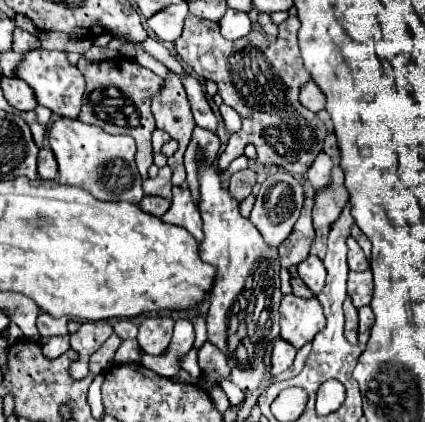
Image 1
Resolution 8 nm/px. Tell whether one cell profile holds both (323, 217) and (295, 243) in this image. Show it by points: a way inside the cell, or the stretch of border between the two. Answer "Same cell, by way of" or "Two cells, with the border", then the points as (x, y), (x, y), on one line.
Two cells, with the border (309, 255), (312, 242), (315, 238), (315, 228), (313, 227), (313, 218), (311, 215), (314, 205), (313, 194)

